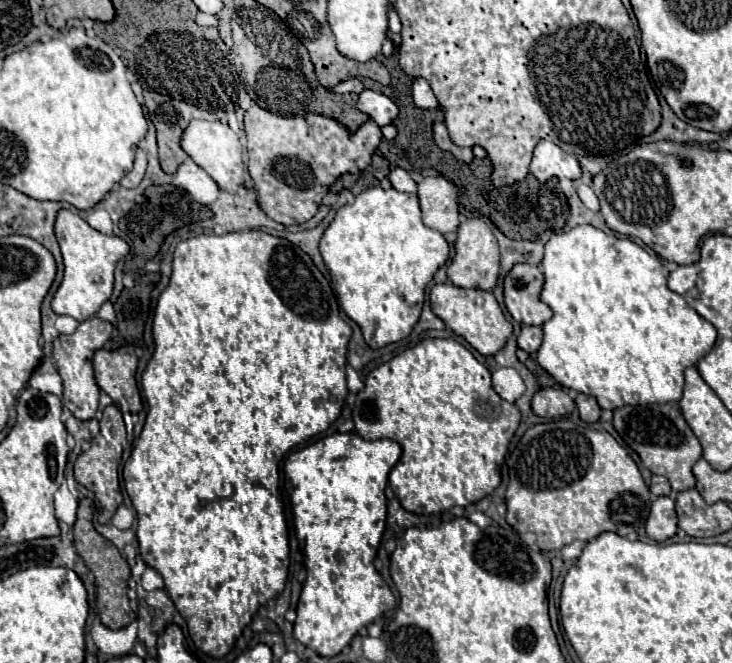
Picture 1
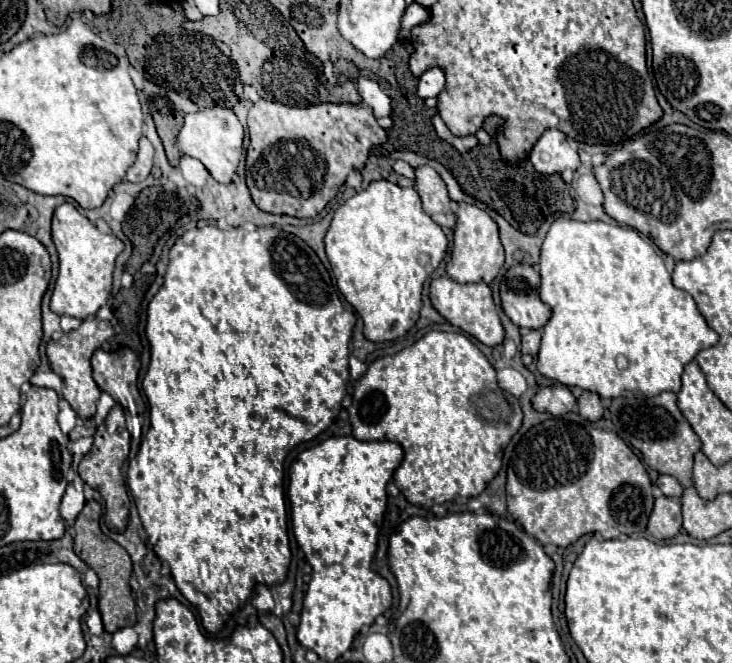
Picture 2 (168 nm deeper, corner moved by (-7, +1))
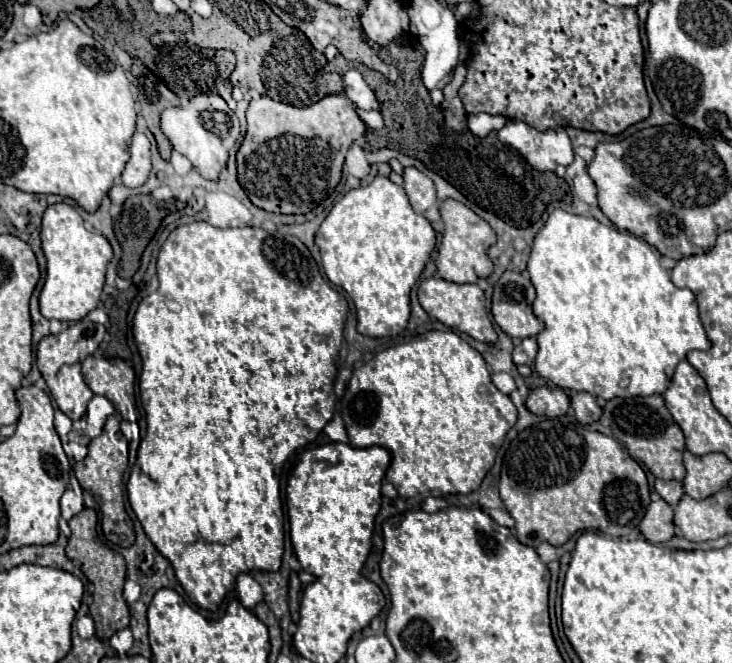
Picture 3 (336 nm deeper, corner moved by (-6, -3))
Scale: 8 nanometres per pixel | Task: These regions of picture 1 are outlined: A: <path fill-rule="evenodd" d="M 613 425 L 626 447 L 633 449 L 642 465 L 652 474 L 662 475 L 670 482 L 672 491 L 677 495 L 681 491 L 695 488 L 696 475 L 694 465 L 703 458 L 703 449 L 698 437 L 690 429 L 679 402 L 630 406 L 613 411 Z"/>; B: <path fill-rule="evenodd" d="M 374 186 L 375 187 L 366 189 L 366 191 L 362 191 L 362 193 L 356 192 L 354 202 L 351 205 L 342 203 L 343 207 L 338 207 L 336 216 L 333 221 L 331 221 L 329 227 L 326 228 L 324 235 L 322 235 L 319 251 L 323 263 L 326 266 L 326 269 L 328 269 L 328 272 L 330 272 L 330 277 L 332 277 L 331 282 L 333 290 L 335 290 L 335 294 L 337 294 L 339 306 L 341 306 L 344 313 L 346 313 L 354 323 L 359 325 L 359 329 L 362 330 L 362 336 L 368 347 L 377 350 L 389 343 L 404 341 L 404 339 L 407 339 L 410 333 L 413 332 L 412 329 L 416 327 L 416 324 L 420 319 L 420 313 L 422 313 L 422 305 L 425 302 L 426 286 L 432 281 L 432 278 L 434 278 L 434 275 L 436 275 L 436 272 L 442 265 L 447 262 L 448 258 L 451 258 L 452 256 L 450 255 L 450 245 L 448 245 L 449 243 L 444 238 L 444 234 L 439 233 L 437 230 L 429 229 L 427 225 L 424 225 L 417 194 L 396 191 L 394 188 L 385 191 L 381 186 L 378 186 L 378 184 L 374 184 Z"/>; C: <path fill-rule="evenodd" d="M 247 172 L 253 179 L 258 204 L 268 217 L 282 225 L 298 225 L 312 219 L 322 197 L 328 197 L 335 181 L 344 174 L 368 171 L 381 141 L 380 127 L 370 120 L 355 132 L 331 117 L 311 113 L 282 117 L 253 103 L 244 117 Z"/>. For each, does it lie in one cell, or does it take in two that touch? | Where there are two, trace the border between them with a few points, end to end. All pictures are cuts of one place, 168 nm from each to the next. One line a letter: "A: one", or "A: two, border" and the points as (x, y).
A: one
B: one
C: one

